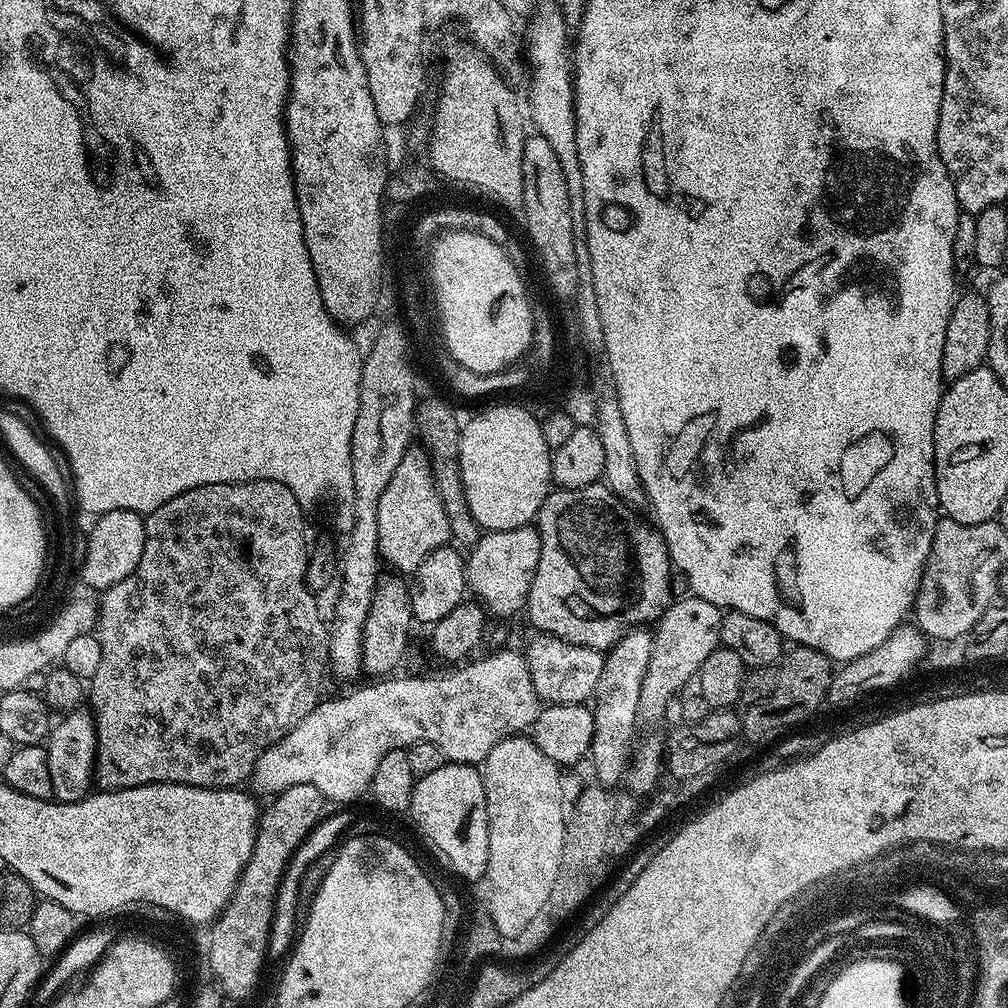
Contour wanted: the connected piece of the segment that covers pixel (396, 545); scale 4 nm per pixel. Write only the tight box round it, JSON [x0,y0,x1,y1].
[378,446,451,574]

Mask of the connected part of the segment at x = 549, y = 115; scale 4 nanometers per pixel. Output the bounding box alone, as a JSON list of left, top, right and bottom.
[524,5,585,204]

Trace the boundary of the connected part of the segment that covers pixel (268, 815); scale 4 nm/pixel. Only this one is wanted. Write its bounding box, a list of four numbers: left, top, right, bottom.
[212,784,326,1000]

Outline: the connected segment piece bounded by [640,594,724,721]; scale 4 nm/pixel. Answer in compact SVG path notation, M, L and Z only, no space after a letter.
M695 594L678 600L669 603L654 628L650 666L646 666L646 678L642 678L640 695L640 714L645 721L662 719L672 695L679 688L686 687L688 679L691 681L697 675L711 652L721 647L720 631L724 612Z

